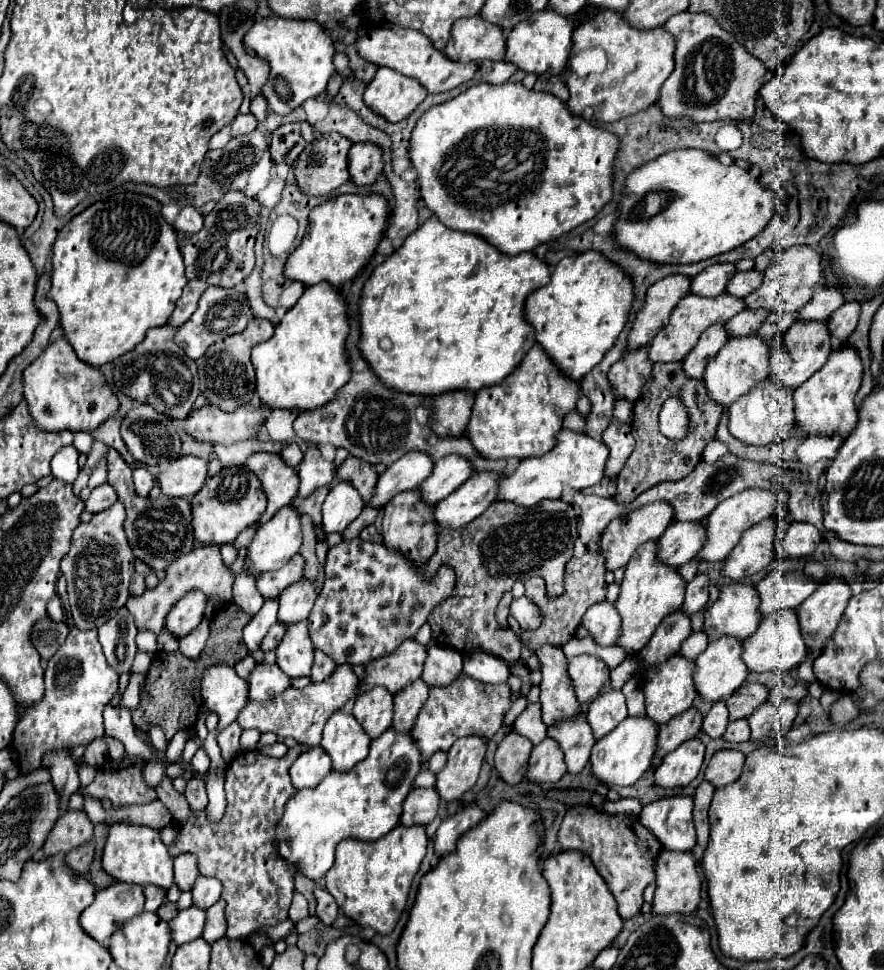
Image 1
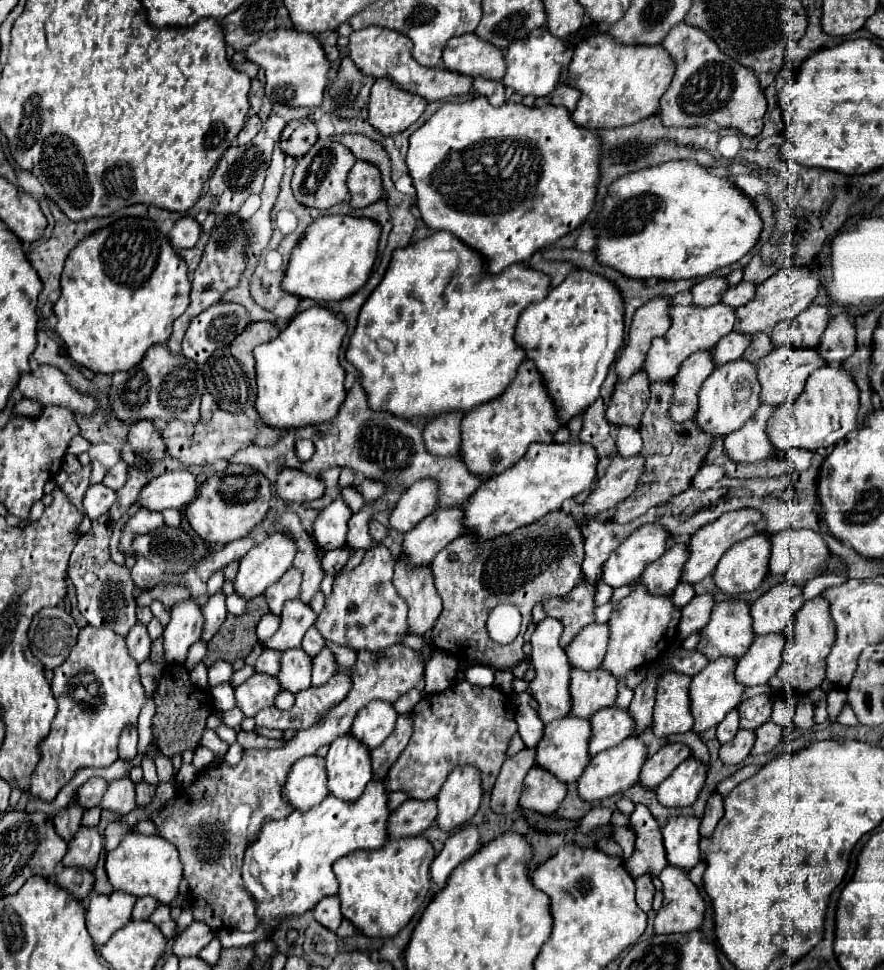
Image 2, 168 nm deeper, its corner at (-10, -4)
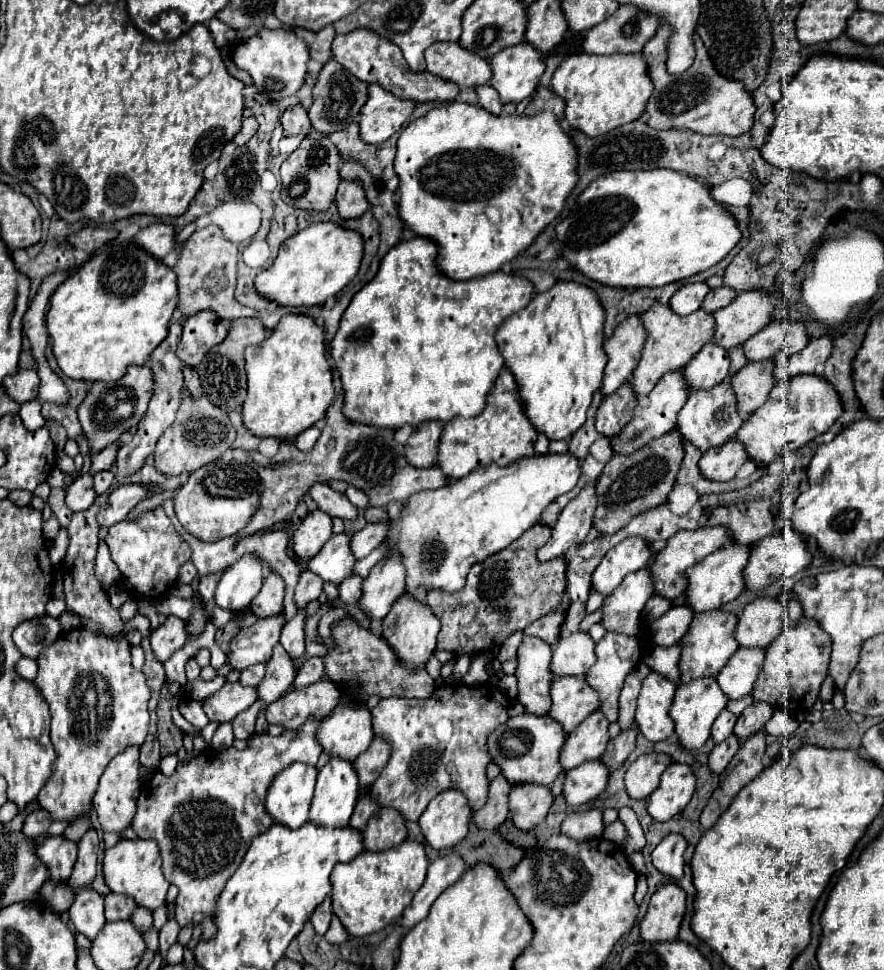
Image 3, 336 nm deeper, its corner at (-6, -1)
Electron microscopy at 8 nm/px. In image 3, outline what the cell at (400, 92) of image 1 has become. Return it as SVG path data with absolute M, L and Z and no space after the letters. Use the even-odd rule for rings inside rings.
M370 84L368 102L360 110L360 138L368 144L386 142L412 116L412 110L412 100L396 98L382 86Z

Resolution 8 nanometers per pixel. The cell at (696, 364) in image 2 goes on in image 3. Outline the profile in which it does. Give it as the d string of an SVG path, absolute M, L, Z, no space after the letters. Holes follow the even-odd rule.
M670 372L666 374L656 386L654 390L648 394L648 404L642 406L638 404L634 410L632 420L620 430L620 434L616 434L614 438L610 438L610 448L612 454L632 454L636 450L640 450L640 446L646 446L650 440L660 438L662 434L666 434L668 430L672 430L676 426L676 416L682 410L682 406L686 404L688 398L688 390L682 378L682 372Z

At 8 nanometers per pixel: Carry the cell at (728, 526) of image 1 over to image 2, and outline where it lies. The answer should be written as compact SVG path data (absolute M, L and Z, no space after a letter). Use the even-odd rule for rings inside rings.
M738 509L738 511L730 511L730 513L722 513L722 517L718 517L718 521L712 521L710 525L704 525L702 529L698 529L694 533L694 537L688 543L690 549L690 559L684 565L682 571L682 581L688 583L698 583L702 581L706 575L712 575L718 561L722 559L722 555L738 541L748 539L756 533L756 527L760 525L762 515L758 513L758 509Z

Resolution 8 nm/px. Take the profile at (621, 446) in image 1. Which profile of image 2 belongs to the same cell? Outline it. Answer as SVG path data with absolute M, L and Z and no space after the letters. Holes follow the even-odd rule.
M616 453L614 457L610 457L604 477L598 479L594 491L584 503L582 521L588 517L596 517L598 513L612 509L622 499L626 499L634 491L634 485L642 475L642 469L644 469L644 457L640 453L632 457L622 457Z

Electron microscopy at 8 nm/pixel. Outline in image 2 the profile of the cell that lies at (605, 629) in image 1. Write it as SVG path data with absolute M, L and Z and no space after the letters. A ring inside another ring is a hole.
M592 623L592 625L586 625L574 637L574 641L566 647L568 661L574 667L580 667L584 671L598 669L602 665L602 661L604 661L606 645L610 641L608 633L610 633L610 625L608 623Z

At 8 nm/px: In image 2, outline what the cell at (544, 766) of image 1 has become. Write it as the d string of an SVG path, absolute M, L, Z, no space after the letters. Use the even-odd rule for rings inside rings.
M534 765L524 779L520 807L548 815L558 809L564 797L566 797L566 785L562 785L558 777L546 773L546 769Z

